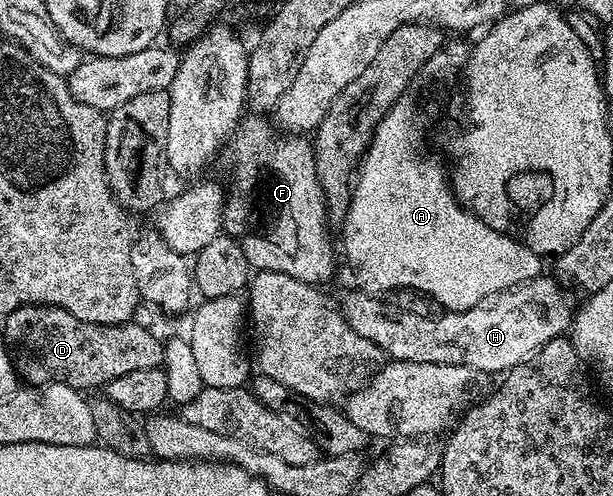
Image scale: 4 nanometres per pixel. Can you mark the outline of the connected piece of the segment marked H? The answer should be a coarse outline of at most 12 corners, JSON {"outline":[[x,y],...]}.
{"outline":[[546,276],[469,310],[402,314],[344,296],[388,359],[506,372],[573,321]]}

